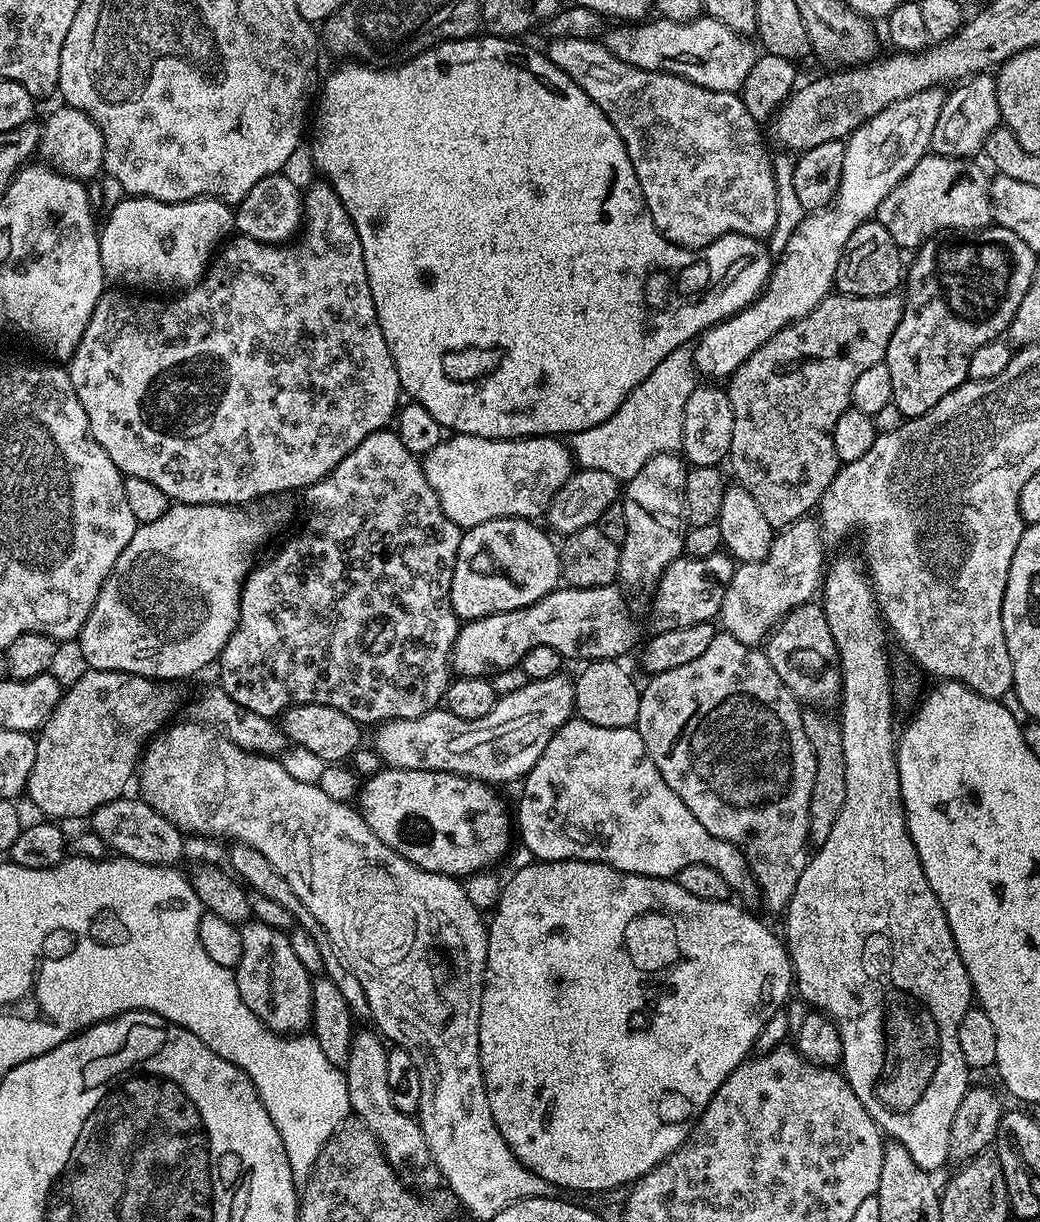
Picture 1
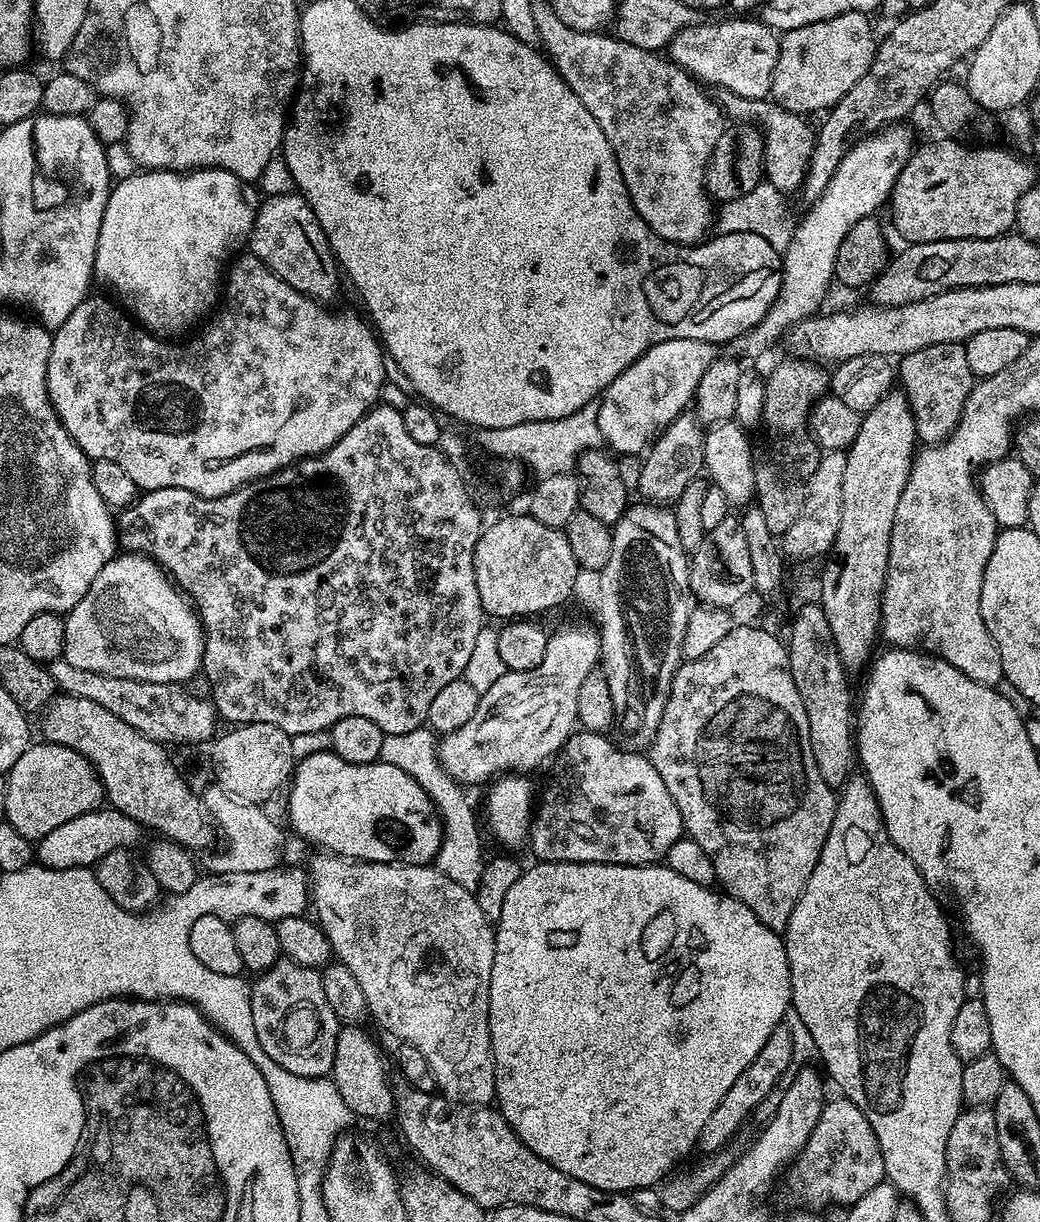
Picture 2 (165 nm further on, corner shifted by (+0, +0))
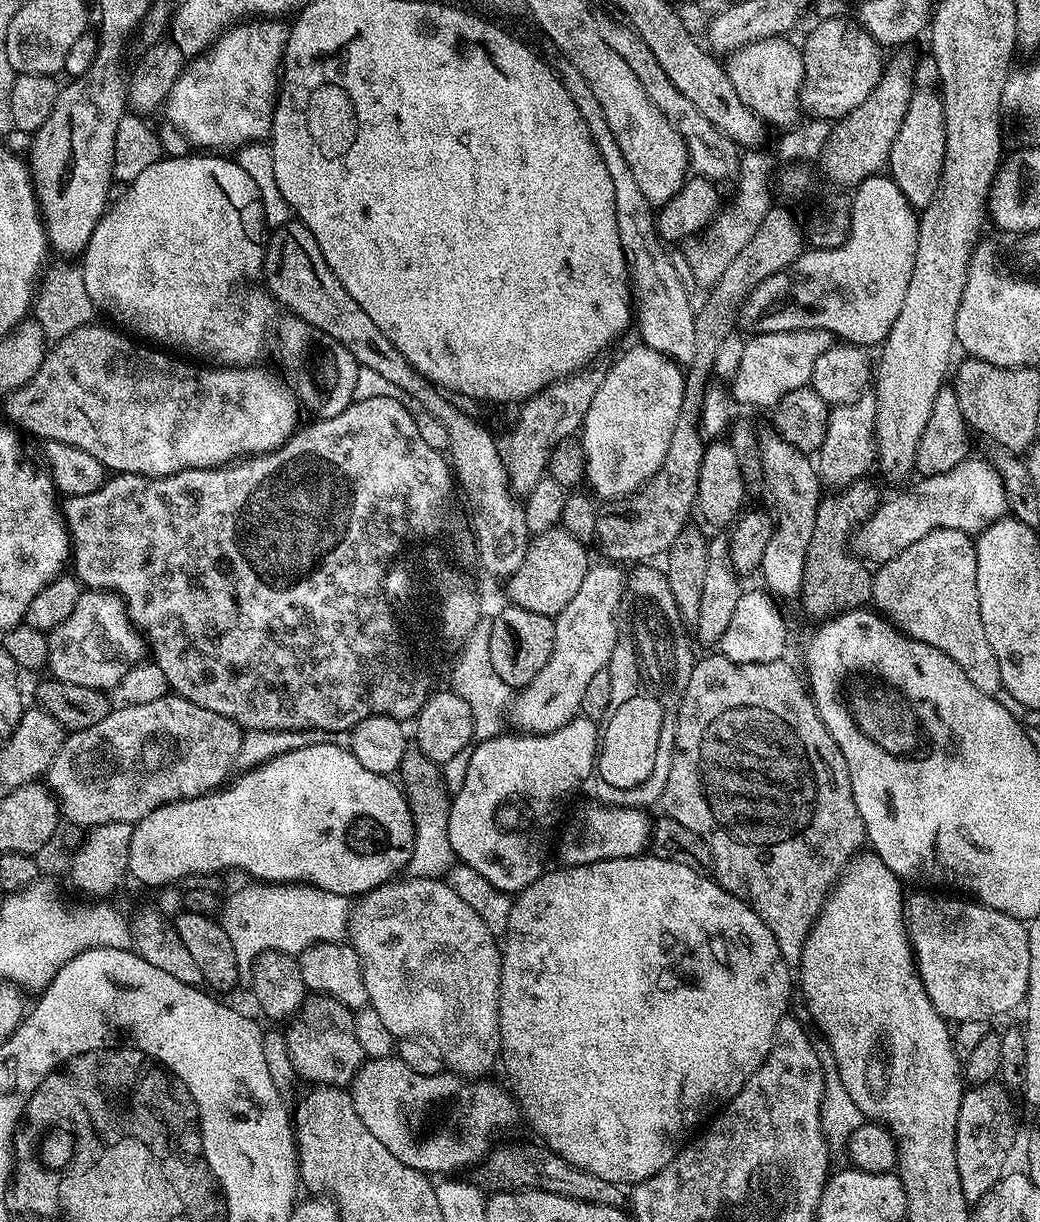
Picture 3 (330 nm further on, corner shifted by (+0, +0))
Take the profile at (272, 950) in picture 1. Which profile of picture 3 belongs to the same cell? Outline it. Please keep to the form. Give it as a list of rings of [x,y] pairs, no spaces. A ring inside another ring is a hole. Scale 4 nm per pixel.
[[[309,995],[300,1011],[287,1025],[288,1056],[292,1059],[297,1074],[302,1079],[309,1080],[309,1085],[312,1086],[351,1085],[357,1070],[366,1059],[358,1042],[358,1034],[354,1034],[355,1025],[353,1009],[338,1002],[333,996]]]

